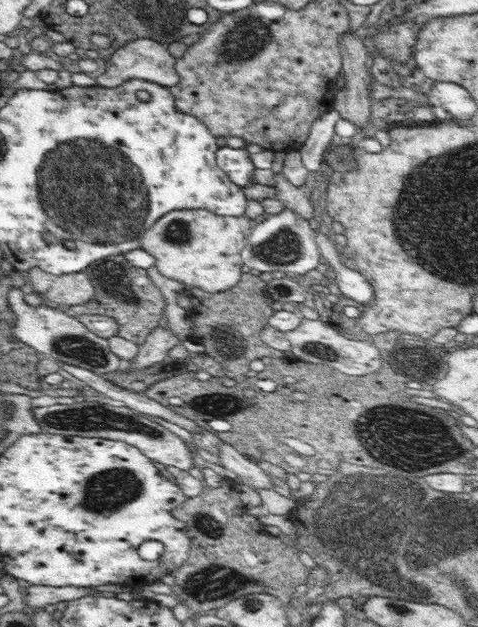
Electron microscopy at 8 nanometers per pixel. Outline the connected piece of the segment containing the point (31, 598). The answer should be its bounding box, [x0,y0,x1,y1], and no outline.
[24,585,97,608]

